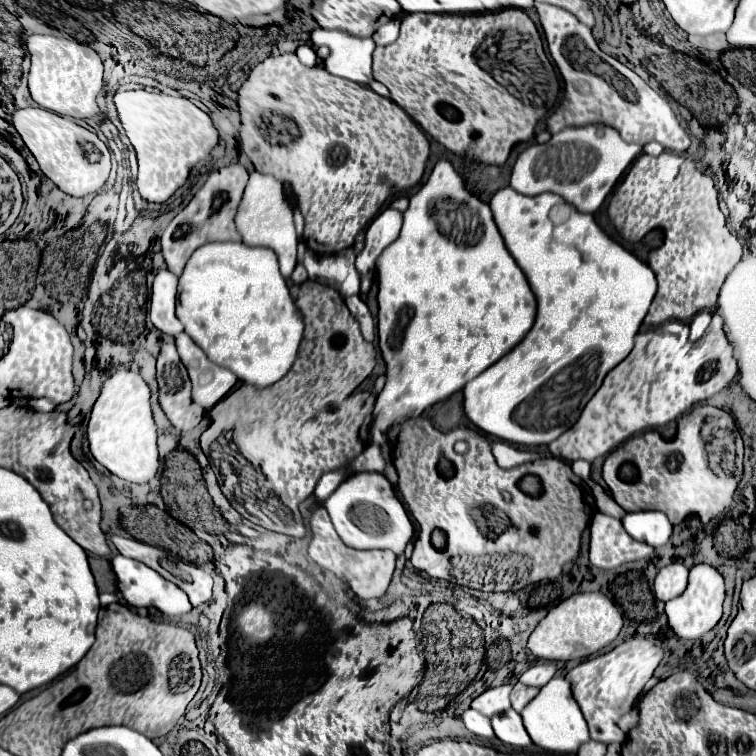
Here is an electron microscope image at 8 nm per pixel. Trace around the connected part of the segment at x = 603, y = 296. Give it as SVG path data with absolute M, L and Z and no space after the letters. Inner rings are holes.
M501 188L499 192L493 194L489 206L495 216L495 224L505 240L507 250L511 252L515 262L523 268L523 274L527 276L531 290L537 296L537 320L529 330L529 334L507 356L503 356L497 364L489 366L481 376L477 376L465 386L463 390L465 414L477 428L481 428L489 436L495 436L511 444L521 444L521 446L541 446L541 444L553 442L569 426L577 422L587 398L595 394L595 386L599 384L599 380L603 382L603 376L629 356L629 352L633 350L635 334L639 332L639 326L643 324L643 318L647 316L649 306L655 298L657 278L645 262L641 262L629 250L619 246L598 224L595 224L591 214L581 214L575 208L571 208L567 214L567 220L555 222L551 218L551 210L555 206L563 206L563 198L555 194L539 194L531 198L531 196L517 194L513 188ZM571 364L575 374L597 374L597 378L593 378L591 384L585 384L585 386L583 382L573 384L573 392L575 392L573 402L577 402L577 408L571 406L569 408L571 414L567 414L567 420L547 430L521 426L513 418L517 406L523 400L535 396L543 384L547 384L553 376L557 376Z

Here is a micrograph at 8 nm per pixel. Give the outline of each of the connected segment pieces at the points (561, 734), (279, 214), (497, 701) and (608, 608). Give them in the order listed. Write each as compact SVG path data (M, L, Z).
M551 678L541 688L541 692L521 710L521 718L523 718L523 724L525 724L531 740L547 752L569 754L569 752L577 752L581 744L589 742L587 722L577 706L577 702L571 694L571 686L565 678Z
M253 172L249 176L249 184L245 188L243 200L239 204L239 212L235 218L237 230L243 236L243 242L247 246L265 246L271 248L277 258L279 258L279 266L281 266L281 274L283 278L289 278L291 272L297 266L297 232L295 232L295 224L293 224L293 214L291 208L285 200L283 194L283 186L281 182L273 180L273 176L265 176L259 172Z
M511 684L489 688L471 702L471 708L475 708L477 712L481 712L481 714L485 714L489 718L495 716L495 714L501 714L501 712L511 708L509 692L511 692Z
M583 592L573 594L571 598L563 600L549 614L539 622L539 626L529 636L527 648L543 660L577 660L587 658L607 644L611 644L623 628L623 614L621 610L601 592Z

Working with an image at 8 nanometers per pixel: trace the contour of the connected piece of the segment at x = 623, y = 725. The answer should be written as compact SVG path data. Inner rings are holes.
M631 708L617 724L619 724L619 728L623 732L629 732L629 730L633 730L637 726L637 722L639 722L639 710L637 708Z

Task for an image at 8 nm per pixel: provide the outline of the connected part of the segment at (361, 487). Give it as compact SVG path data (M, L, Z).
M359 472L349 476L323 504L341 540L355 550L393 550L397 556L413 536L413 524L389 480L379 472Z

